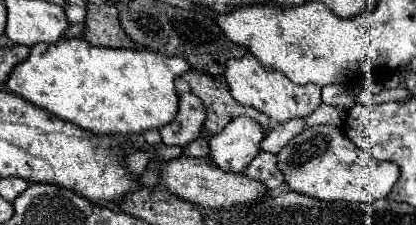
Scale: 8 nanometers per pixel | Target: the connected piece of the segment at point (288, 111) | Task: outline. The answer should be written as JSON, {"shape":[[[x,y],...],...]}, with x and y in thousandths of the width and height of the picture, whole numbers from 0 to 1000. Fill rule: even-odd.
{"shape":[[[587,244],[577,262],[553,262],[538,342],[543,342],[543,369],[558,404],[558,431],[567,431],[572,458],[630,493],[635,511],[644,511],[663,547],[688,547],[697,529],[740,520],[774,458],[764,378],[712,378],[683,324],[635,298],[606,244]]]}

